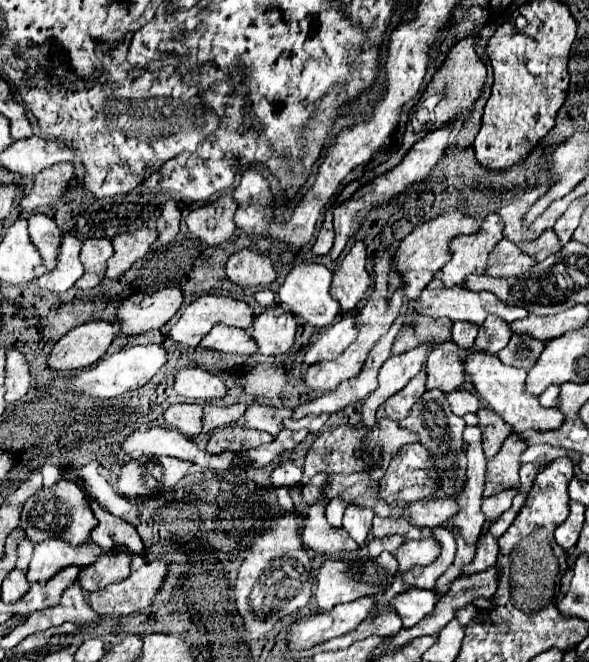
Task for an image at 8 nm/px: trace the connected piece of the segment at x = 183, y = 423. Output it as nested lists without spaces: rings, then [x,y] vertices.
[[[174,403],[164,411],[164,419],[170,427],[182,431],[182,435],[194,437],[202,433],[202,405],[198,403]]]

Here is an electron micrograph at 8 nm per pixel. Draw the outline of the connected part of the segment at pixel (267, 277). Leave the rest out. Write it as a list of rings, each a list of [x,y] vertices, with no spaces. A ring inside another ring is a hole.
[[[246,247],[230,255],[226,263],[226,275],[238,285],[262,285],[276,279],[276,271],[268,253],[260,253],[256,247]]]

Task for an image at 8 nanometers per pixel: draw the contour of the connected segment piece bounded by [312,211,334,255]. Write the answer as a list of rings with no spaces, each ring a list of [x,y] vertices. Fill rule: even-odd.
[[[326,211],[326,217],[324,217],[324,223],[320,227],[320,233],[316,237],[316,243],[312,247],[312,251],[316,255],[326,255],[332,247],[332,241],[334,241],[334,229],[332,229],[332,213]]]

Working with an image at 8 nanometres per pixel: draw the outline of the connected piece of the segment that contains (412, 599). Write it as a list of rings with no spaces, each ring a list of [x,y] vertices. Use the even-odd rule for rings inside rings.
[[[410,589],[390,601],[390,605],[400,613],[404,627],[414,627],[418,621],[428,617],[434,611],[438,597],[434,597],[434,591],[426,589]]]

